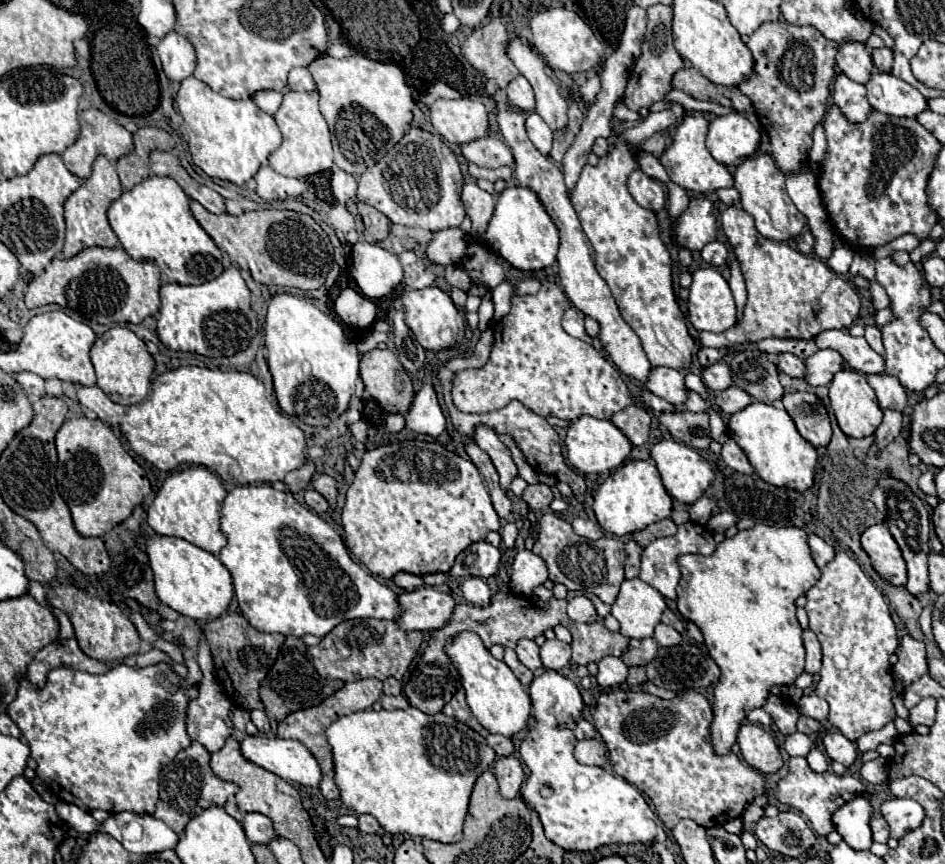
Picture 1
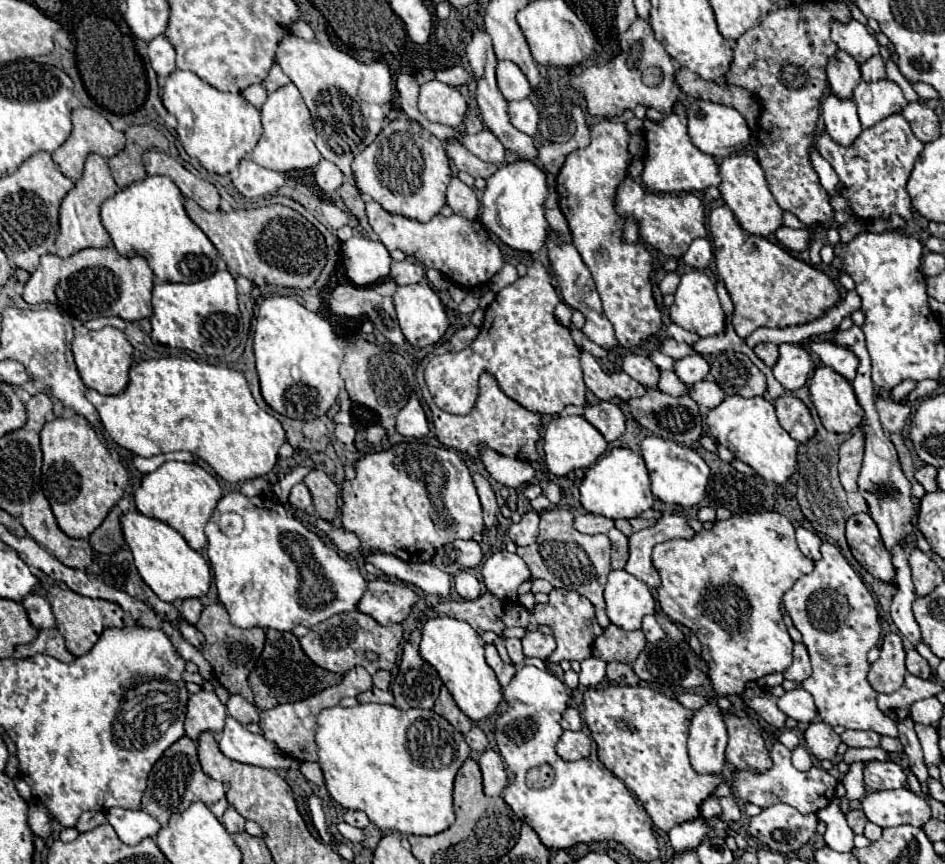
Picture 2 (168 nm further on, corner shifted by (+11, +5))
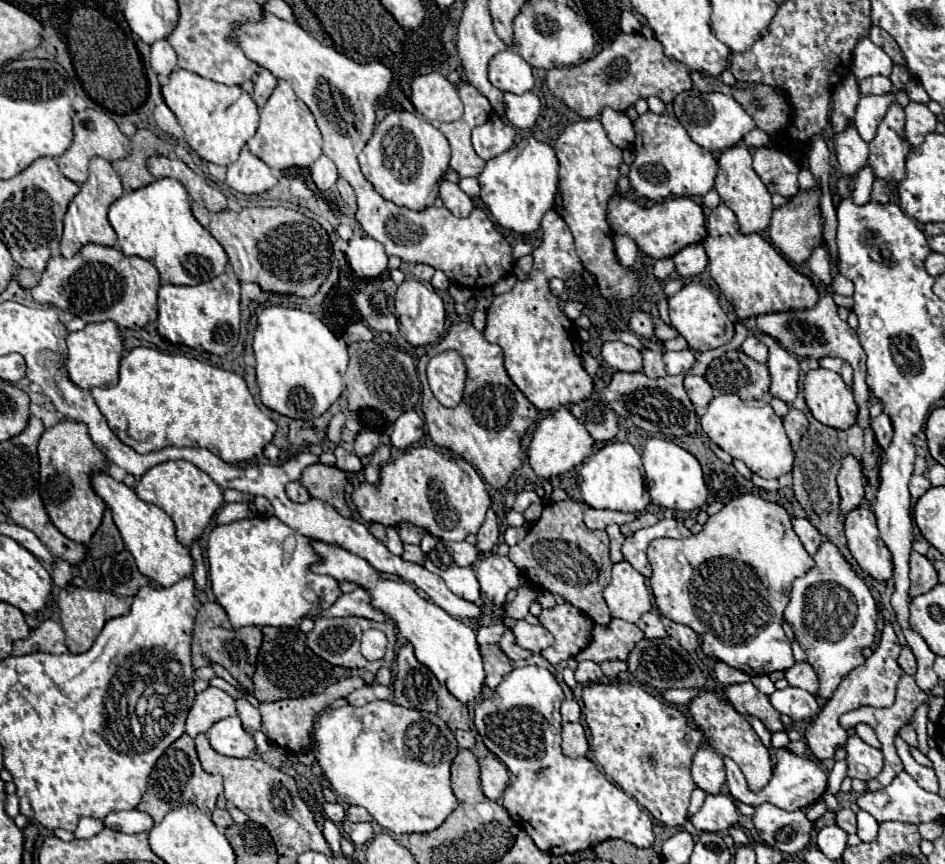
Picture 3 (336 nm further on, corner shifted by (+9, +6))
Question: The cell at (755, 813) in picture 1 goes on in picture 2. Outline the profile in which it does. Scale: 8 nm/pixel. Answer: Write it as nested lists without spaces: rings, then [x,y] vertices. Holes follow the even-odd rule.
[[[732,796],[718,798],[718,802],[720,802],[720,806],[722,806],[722,812],[716,816],[718,820],[722,820],[722,822],[736,822],[736,820],[740,820],[740,808],[738,808],[738,804],[734,802]]]

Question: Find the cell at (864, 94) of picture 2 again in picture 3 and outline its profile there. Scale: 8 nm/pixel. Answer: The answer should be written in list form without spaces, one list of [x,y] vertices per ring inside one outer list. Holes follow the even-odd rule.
[[[890,91],[884,95],[862,95],[860,97],[860,103],[858,103],[856,115],[854,115],[854,125],[864,141],[874,139],[876,127],[884,119],[888,105],[892,105],[892,103],[906,107],[910,103],[910,99],[904,91]]]

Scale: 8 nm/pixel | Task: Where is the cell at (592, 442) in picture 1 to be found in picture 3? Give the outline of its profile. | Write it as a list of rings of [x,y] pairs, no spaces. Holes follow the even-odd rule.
[[[558,407],[538,423],[536,433],[530,441],[528,461],[538,477],[552,479],[582,465],[582,461],[592,453],[592,449],[594,449],[594,439],[588,433],[588,429],[570,413],[568,407]]]

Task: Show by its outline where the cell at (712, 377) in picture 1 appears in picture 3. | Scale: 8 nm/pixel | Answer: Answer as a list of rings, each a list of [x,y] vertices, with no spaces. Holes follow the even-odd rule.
[[[668,351],[664,353],[664,363],[666,363],[668,375],[682,375],[694,367],[696,357],[692,351],[676,351],[676,353]]]

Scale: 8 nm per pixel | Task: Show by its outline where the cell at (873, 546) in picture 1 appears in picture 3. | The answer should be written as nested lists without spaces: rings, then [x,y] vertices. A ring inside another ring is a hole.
[[[866,507],[850,511],[846,515],[844,533],[848,539],[848,549],[860,569],[876,581],[888,581],[892,577],[892,555],[880,541],[874,513]]]

